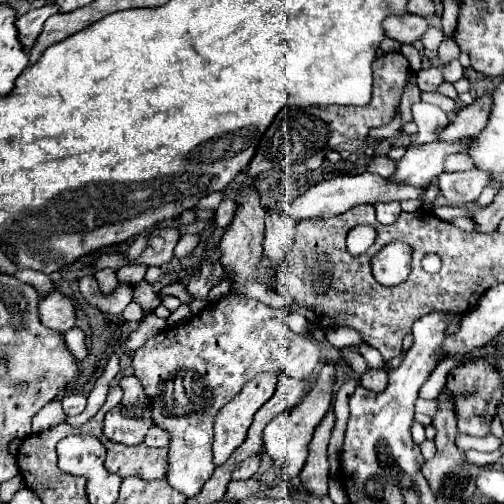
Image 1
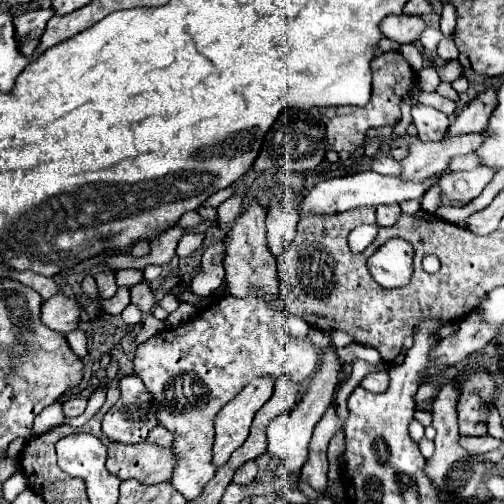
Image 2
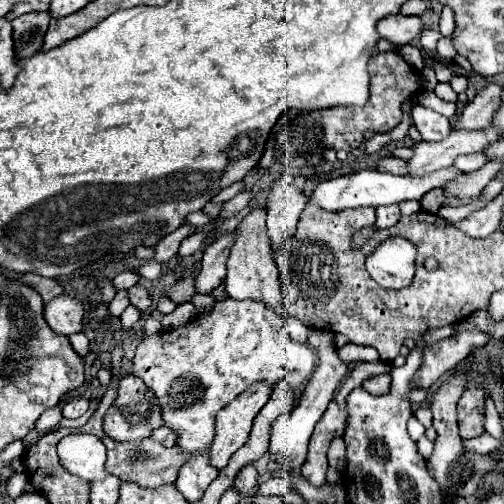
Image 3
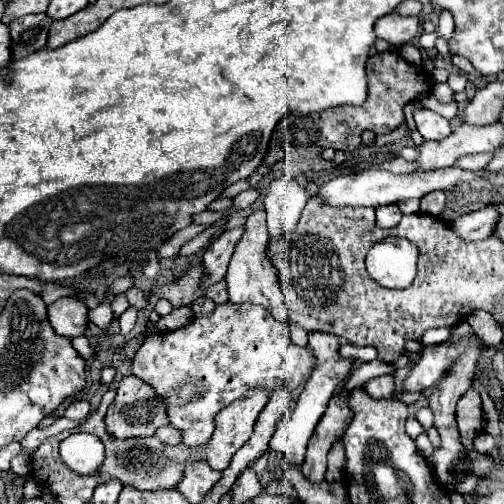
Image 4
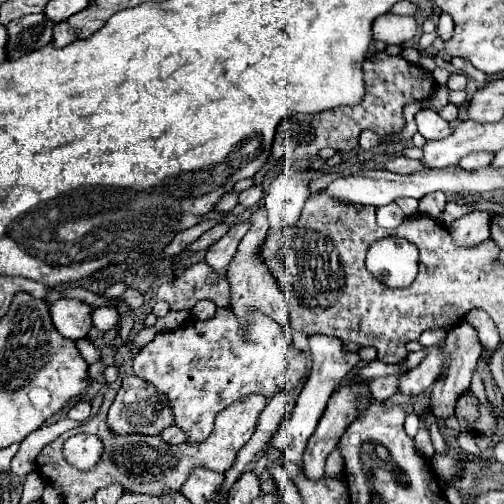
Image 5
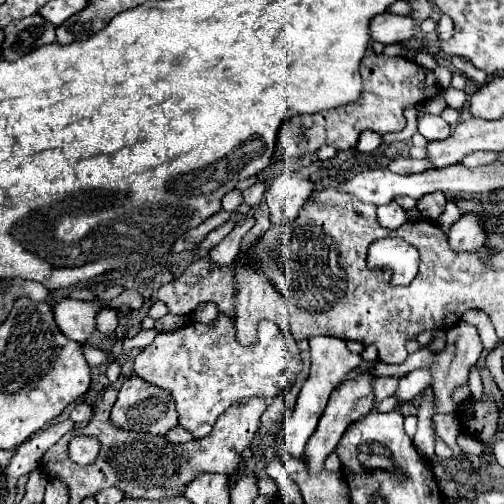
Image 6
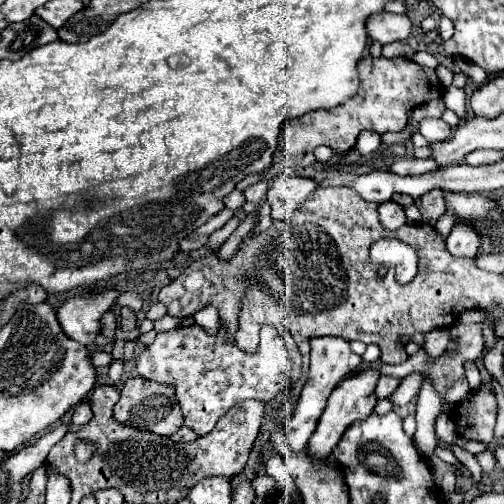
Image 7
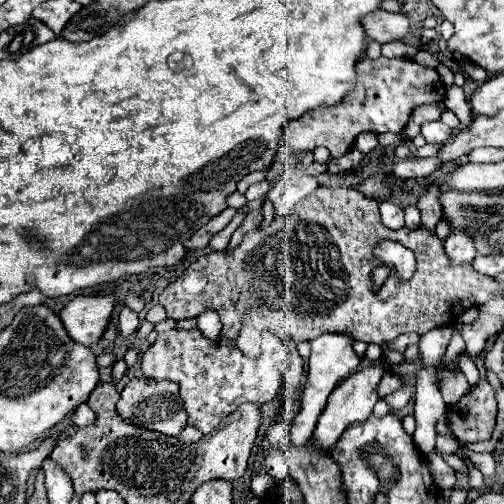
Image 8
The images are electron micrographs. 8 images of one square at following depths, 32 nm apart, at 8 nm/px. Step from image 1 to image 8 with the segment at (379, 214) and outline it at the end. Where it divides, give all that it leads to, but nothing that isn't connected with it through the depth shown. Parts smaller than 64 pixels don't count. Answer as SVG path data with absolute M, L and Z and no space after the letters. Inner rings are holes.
M382 202L380 204L380 214L382 214L382 222L392 228L398 230L404 226L404 210L392 202Z

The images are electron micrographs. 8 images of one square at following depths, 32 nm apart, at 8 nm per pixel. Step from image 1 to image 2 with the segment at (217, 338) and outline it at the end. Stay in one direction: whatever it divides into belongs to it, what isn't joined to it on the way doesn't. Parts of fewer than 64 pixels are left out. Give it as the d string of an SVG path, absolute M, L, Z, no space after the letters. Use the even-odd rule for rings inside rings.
M224 296L216 300L210 308L198 312L186 324L174 330L162 330L156 336L148 338L136 348L134 356L134 374L142 378L144 386L158 404L158 420L174 434L174 454L178 456L172 486L186 498L196 500L204 490L204 484L212 480L216 468L210 464L212 460L212 444L214 444L214 416L226 406L240 390L258 376L270 376L278 380L280 376L288 376L288 380L300 384L306 382L318 364L318 348L310 344L308 338L292 338L286 328L286 314L282 310L270 308L260 298L234 298Z

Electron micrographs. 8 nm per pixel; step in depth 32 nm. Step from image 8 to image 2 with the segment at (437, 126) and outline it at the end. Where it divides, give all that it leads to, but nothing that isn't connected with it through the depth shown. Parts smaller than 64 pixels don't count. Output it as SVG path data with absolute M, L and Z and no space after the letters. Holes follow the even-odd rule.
M414 104L412 106L412 118L414 118L414 124L418 128L418 138L422 142L444 140L450 122L442 112L438 112L430 106L424 106L424 104Z

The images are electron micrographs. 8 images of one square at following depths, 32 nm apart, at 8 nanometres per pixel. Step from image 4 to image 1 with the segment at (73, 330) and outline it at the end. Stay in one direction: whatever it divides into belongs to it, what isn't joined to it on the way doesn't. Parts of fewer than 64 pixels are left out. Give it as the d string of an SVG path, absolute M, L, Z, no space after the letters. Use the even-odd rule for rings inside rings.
M58 290L40 300L40 320L58 332L68 332L76 324L76 306Z

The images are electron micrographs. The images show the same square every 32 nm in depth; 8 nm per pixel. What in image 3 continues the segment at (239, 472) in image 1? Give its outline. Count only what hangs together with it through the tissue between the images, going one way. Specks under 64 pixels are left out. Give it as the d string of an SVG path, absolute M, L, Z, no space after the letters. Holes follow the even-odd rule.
M248 464L240 470L240 474L234 480L234 488L238 490L240 498L248 498L248 496L256 494L258 482L256 482L256 468L252 464Z

